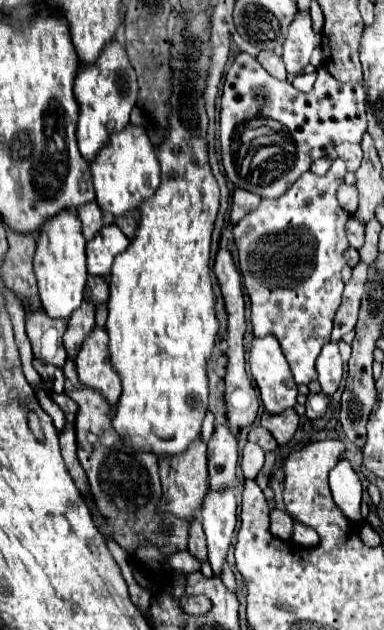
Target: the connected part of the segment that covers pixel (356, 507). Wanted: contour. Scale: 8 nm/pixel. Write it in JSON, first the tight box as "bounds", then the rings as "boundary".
{"bounds":[329,460,362,522],"boundary":[[[340,460],[329,473],[329,486],[332,497],[342,514],[348,520],[360,522],[360,498],[362,486],[358,474],[352,470],[348,460]]]}

